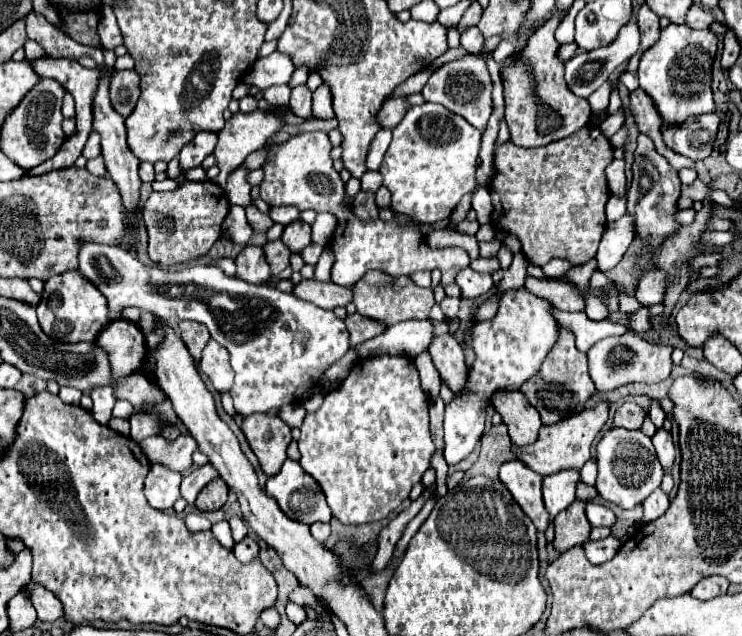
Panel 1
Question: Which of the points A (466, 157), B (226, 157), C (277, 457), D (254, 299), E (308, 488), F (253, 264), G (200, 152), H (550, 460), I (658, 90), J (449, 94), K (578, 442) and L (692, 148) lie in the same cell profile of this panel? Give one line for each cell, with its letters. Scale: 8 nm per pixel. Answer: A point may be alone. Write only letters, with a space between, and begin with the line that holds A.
A
B
C
D
E
F
G
H K
I
J
L

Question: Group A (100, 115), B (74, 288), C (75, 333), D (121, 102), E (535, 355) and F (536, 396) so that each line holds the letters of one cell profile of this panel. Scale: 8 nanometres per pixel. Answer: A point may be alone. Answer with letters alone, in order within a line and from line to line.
A
B C
D
E
F

